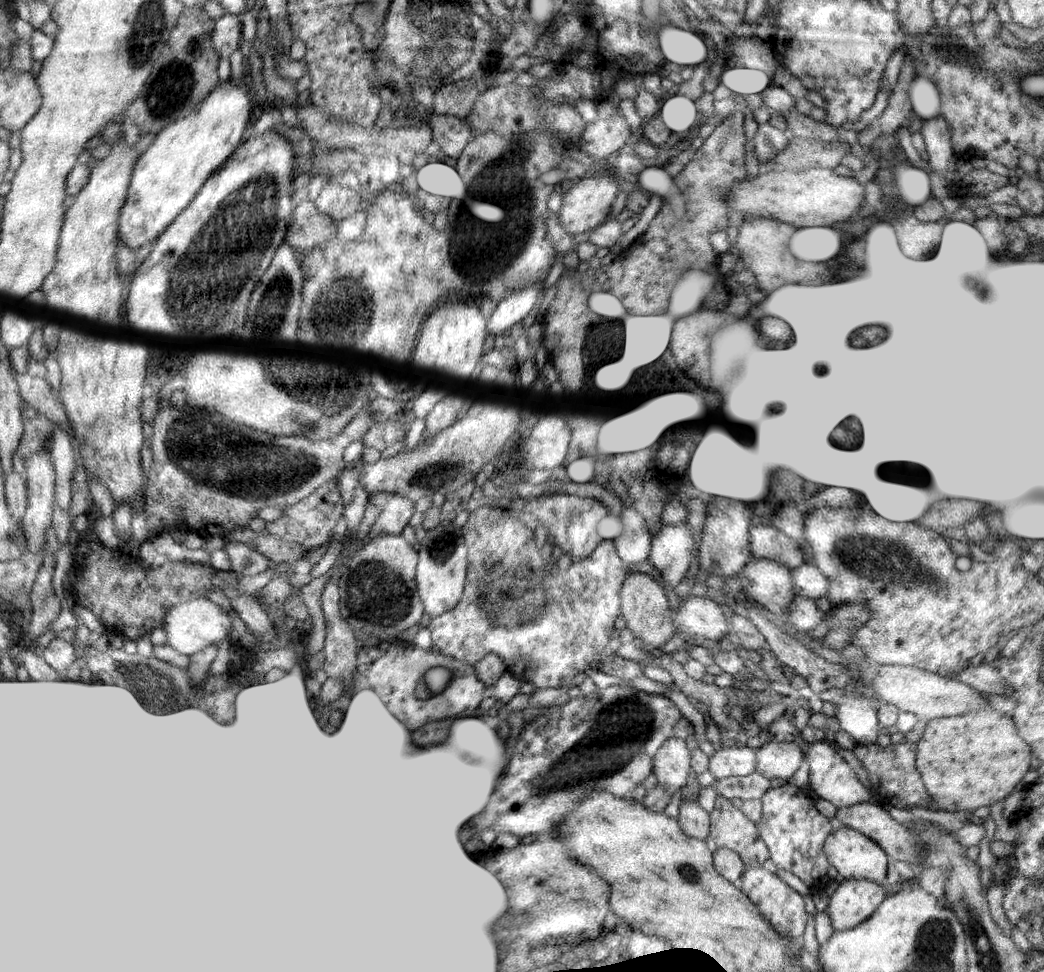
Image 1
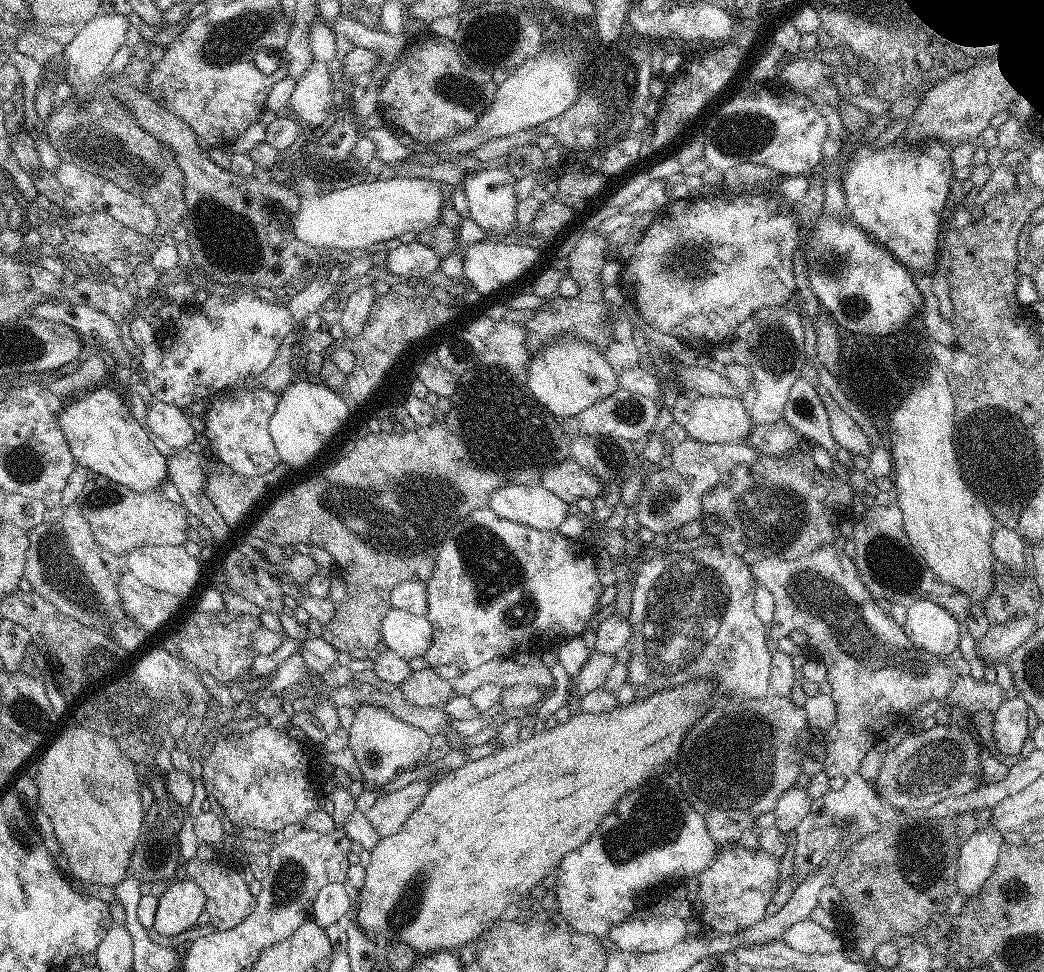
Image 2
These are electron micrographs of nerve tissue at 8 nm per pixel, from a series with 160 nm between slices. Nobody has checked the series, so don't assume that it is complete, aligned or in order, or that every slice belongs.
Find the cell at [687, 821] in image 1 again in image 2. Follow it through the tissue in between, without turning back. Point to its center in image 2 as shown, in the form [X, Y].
[387, 816]

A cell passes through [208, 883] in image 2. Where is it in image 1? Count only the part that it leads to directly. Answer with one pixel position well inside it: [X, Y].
[795, 834]

